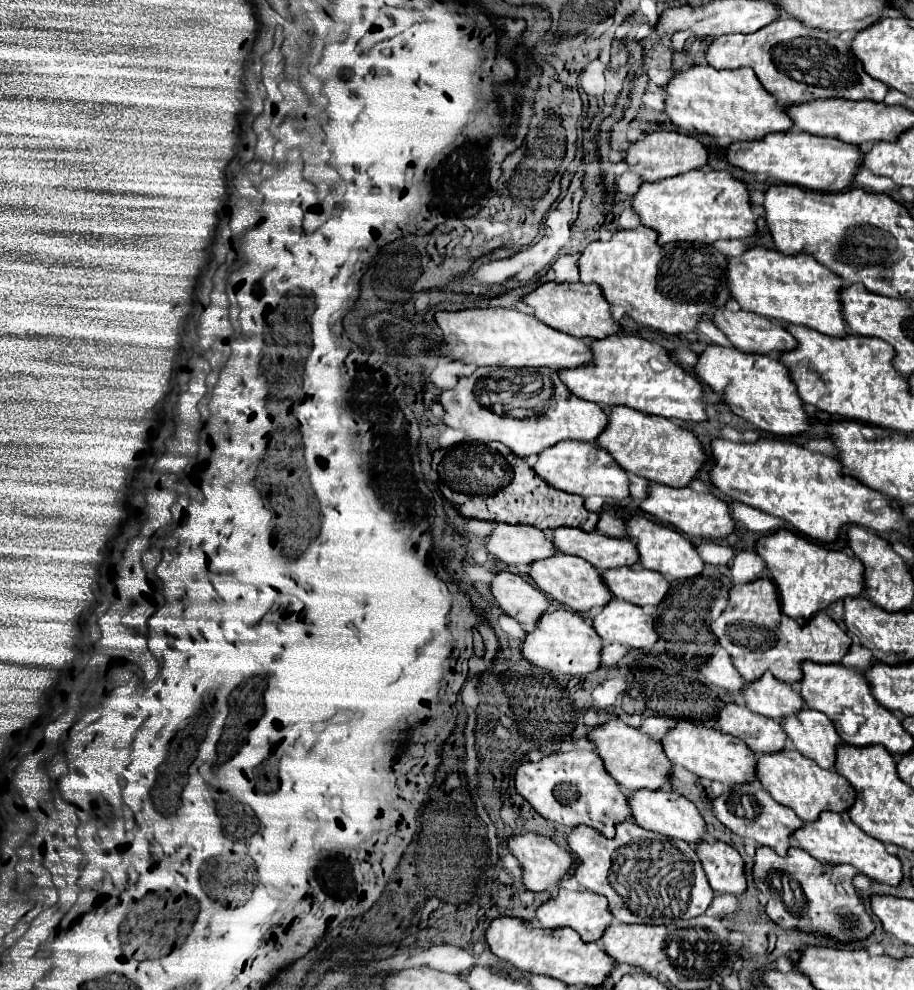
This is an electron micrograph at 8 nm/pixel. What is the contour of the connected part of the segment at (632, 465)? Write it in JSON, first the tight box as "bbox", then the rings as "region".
{"bbox":[594,406,706,488],"region":[[[610,406],[610,426],[602,430],[594,444],[602,446],[608,454],[614,454],[614,460],[626,472],[674,488],[682,488],[694,480],[700,466],[706,462],[706,454],[690,430],[668,418],[638,412],[628,406]]]}

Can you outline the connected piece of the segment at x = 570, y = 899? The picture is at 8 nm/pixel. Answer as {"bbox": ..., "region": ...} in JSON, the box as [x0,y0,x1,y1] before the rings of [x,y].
{"bbox":[536,888,612,942],"region":[[[558,888],[558,894],[548,898],[536,908],[536,918],[544,928],[562,928],[570,926],[574,928],[584,942],[594,942],[602,936],[604,928],[612,922],[612,914],[608,910],[608,900],[600,894],[592,892],[570,892],[564,888]]]}

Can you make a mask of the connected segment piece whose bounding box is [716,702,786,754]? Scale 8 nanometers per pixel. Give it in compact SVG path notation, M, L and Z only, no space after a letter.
M734 702L726 704L718 712L716 722L720 732L742 738L742 742L746 742L746 746L750 746L754 754L778 752L784 748L786 734L782 726L772 718L754 714L746 706L740 706Z

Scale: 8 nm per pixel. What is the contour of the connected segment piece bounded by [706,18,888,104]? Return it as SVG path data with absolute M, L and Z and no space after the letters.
M778 18L754 34L718 36L706 50L706 62L714 68L752 68L764 90L782 104L800 104L812 98L848 98L882 102L888 88L868 76L852 56L850 44L836 34L812 30L794 18Z

